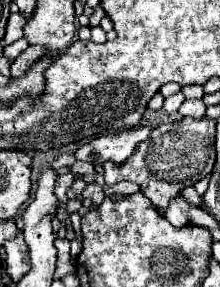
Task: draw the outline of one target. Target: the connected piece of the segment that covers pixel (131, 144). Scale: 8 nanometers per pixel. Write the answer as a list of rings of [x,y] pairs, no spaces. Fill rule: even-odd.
[[[143,126],[143,128],[121,130],[115,134],[95,138],[89,144],[83,144],[75,152],[75,158],[91,162],[95,166],[101,166],[105,162],[117,162],[117,164],[125,162],[131,156],[131,152],[135,150],[135,146],[149,136],[149,132],[151,132],[151,128]]]

